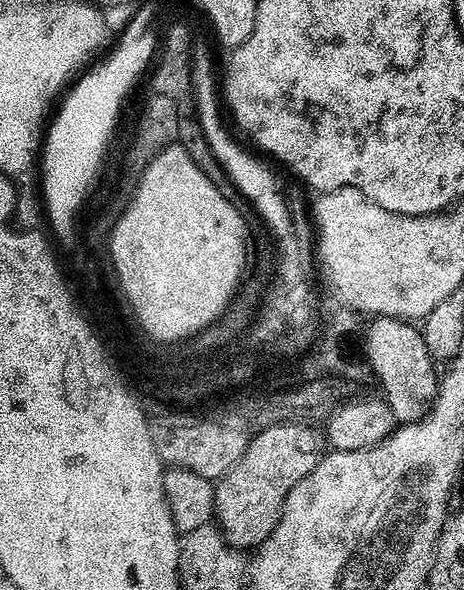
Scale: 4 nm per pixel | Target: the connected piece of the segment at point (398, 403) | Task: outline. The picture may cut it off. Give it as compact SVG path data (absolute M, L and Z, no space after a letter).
M376 316L365 329L365 356L387 398L396 422L420 421L431 412L435 398L439 396L440 378L435 378L436 362L425 347L422 332L412 322L398 317Z

